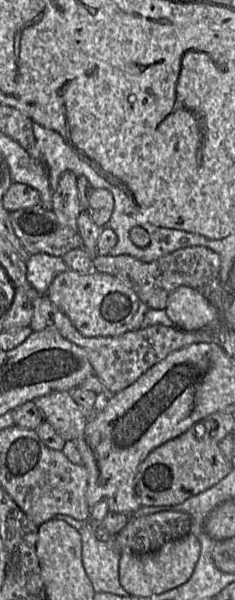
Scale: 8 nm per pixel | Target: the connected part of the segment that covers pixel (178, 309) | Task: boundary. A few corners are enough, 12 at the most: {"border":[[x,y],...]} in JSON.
{"border":[[180,286],[165,312],[195,331],[218,324],[218,310],[197,290]]}

